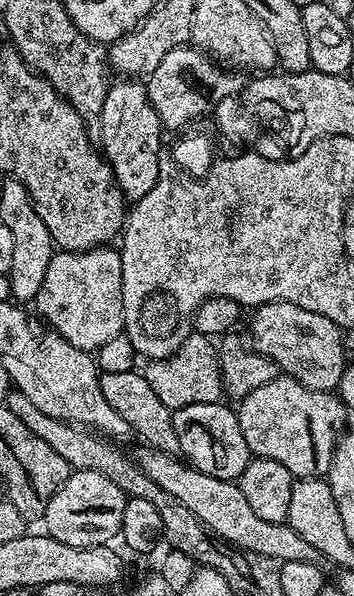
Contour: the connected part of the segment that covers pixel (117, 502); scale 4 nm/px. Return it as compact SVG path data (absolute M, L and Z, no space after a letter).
M73 471L64 484L57 489L42 513L45 533L61 543L73 547L92 547L109 543L122 529L122 518L126 495L112 483L96 472Z

